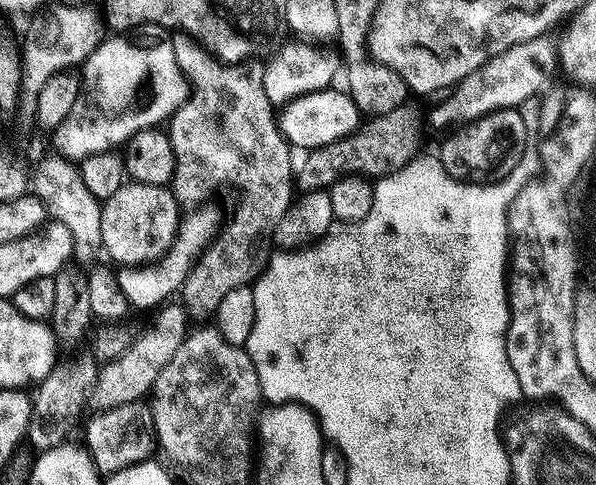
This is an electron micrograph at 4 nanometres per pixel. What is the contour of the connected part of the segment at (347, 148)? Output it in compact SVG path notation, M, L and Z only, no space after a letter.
M406 103L386 113L378 113L366 120L360 129L347 134L335 143L327 143L318 149L310 149L300 158L295 169L295 185L301 193L320 193L327 191L344 177L368 177L380 179L390 177L407 162L418 156L421 145L419 125L423 123L417 113Z

